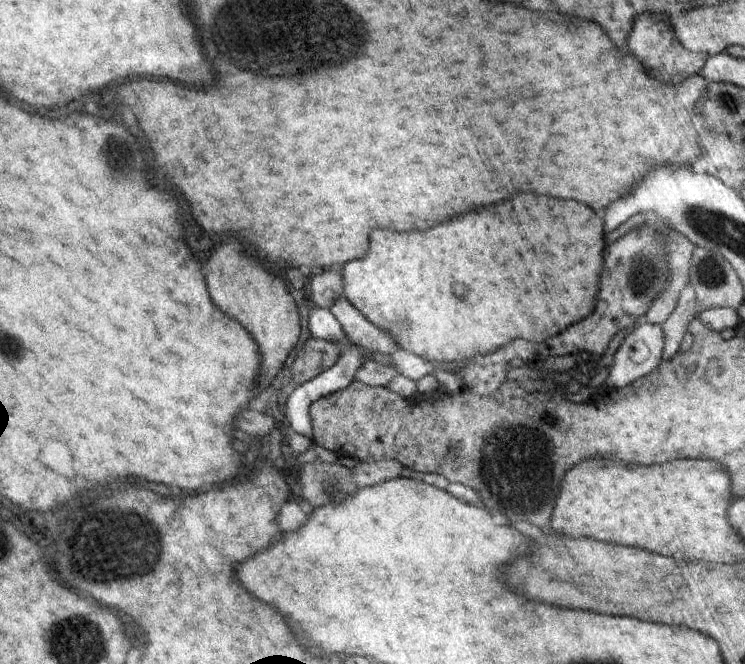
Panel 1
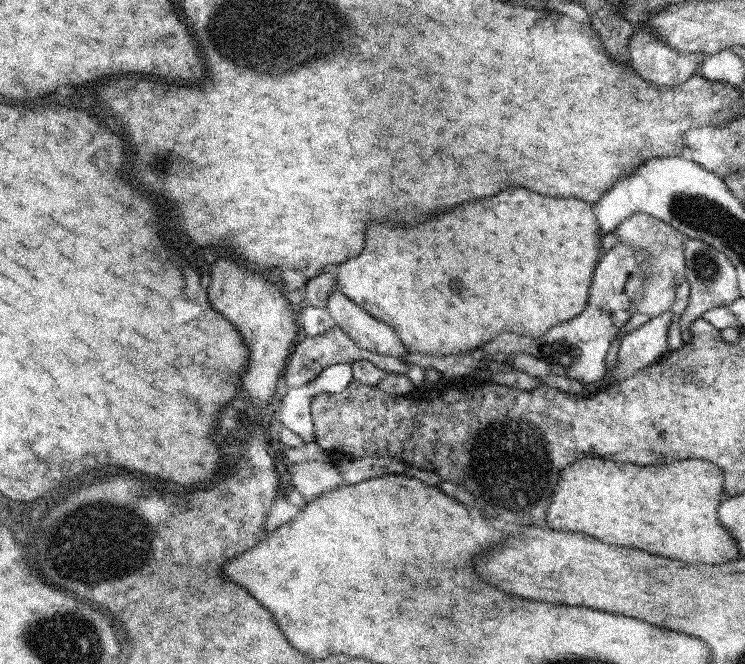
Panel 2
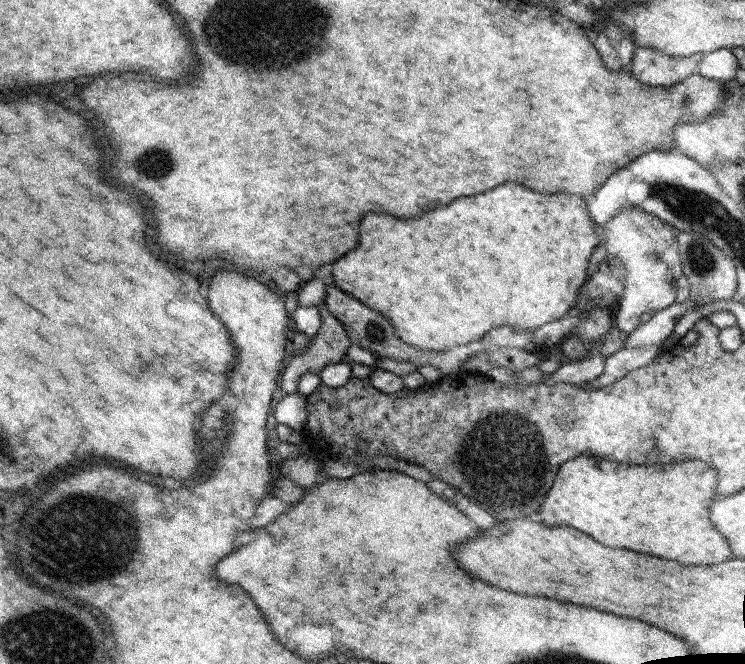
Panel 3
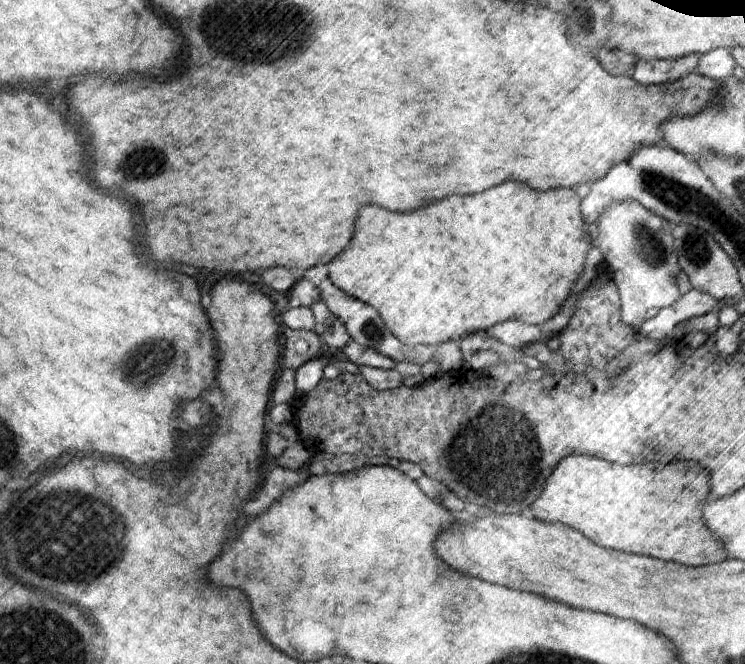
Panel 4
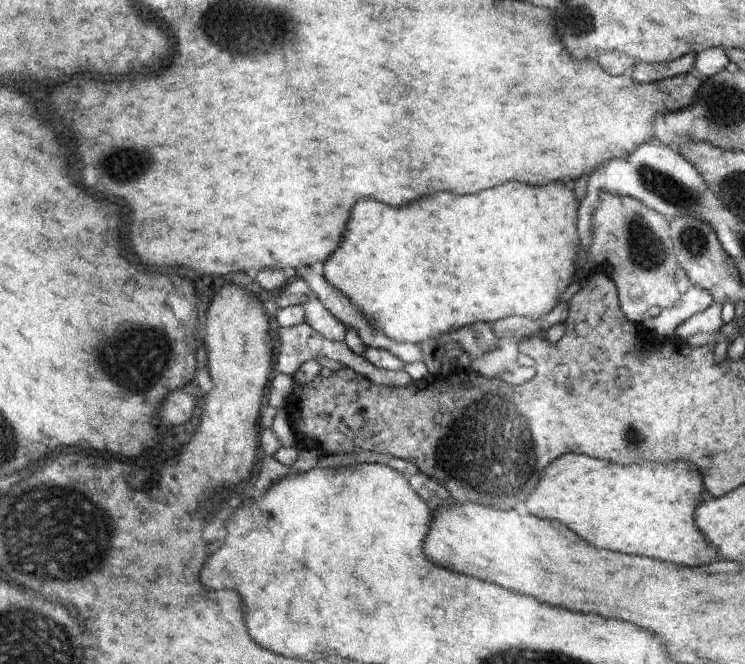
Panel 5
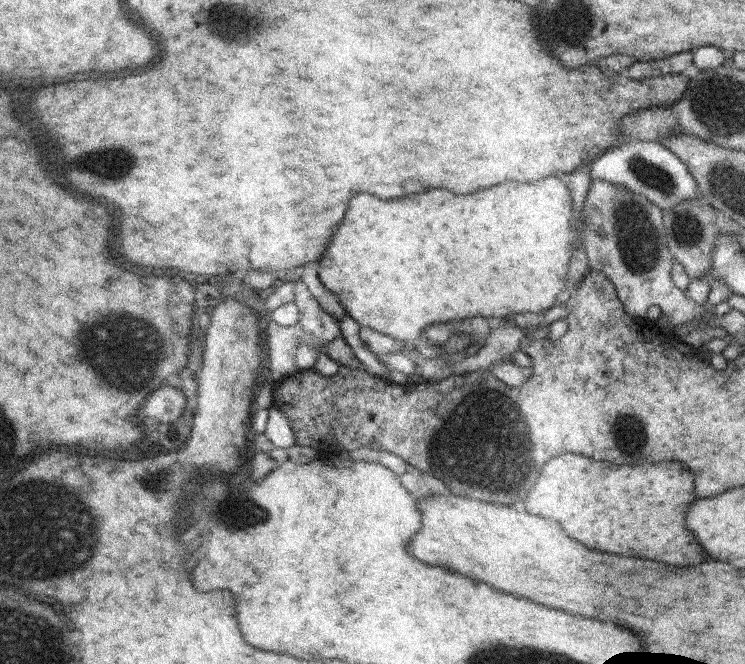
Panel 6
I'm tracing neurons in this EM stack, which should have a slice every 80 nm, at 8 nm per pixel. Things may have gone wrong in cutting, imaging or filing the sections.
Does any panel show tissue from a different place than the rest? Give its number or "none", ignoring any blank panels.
none

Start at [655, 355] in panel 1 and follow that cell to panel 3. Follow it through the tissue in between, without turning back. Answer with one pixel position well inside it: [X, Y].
[656, 333]

